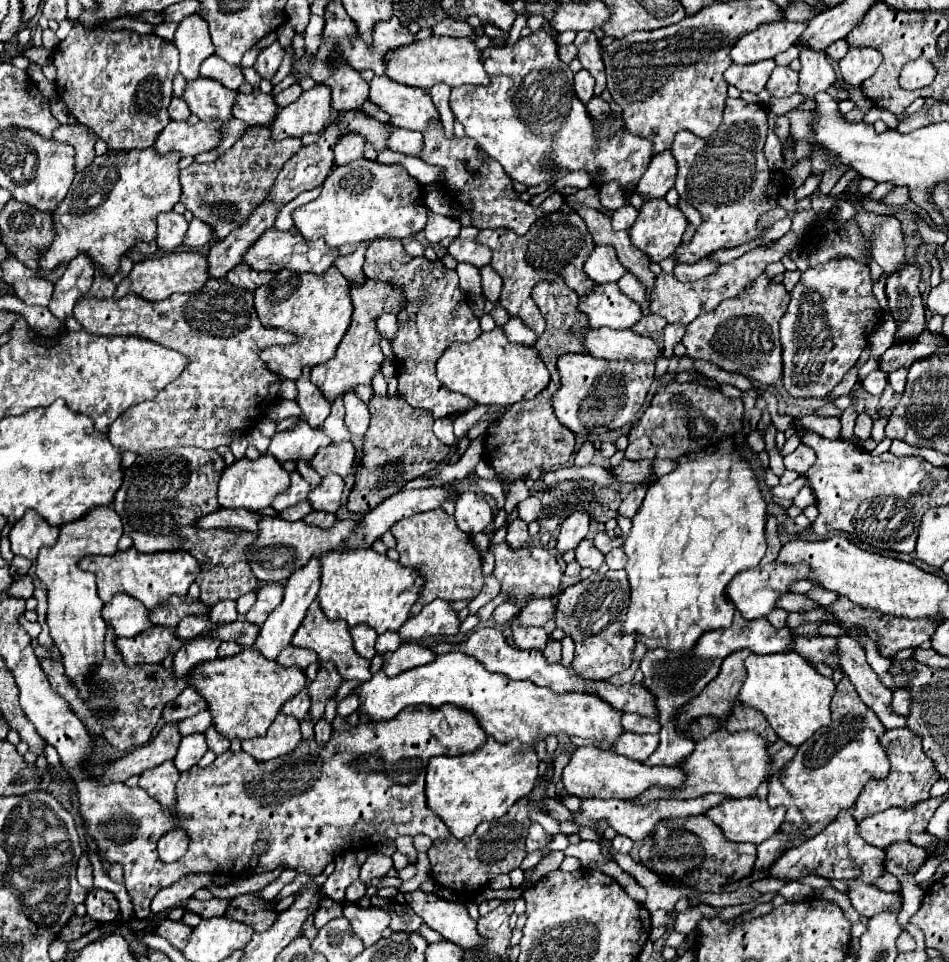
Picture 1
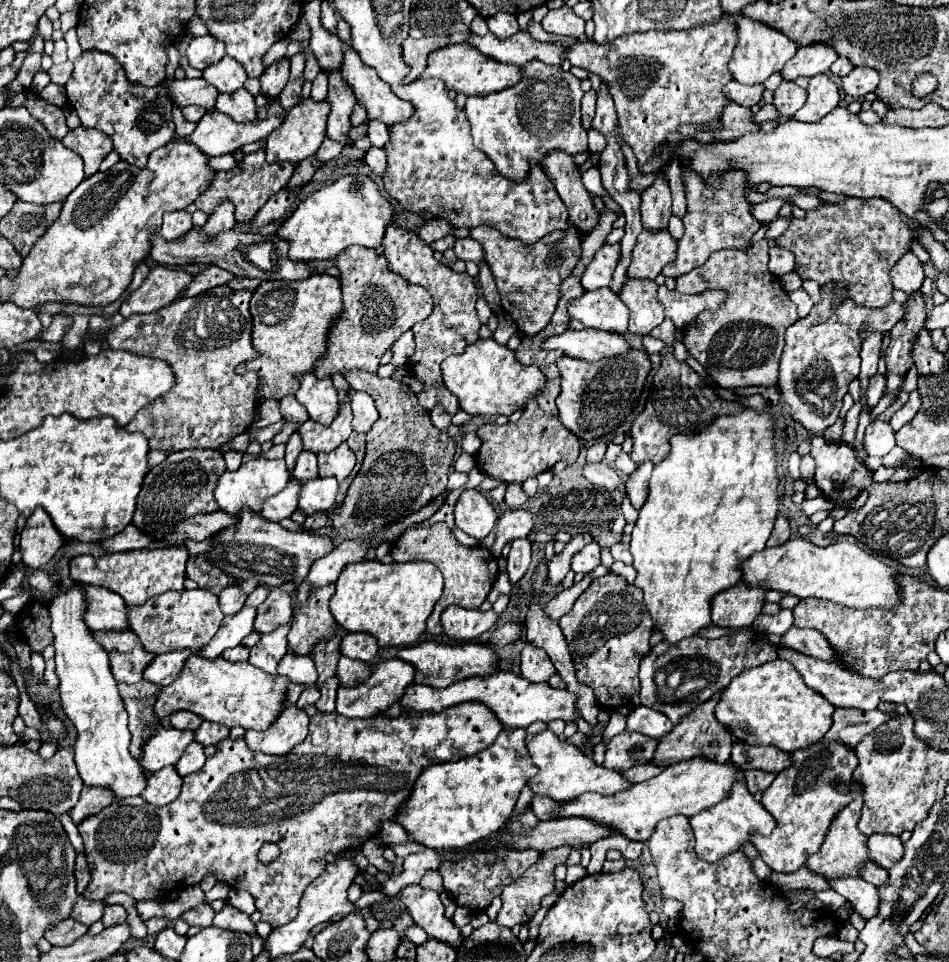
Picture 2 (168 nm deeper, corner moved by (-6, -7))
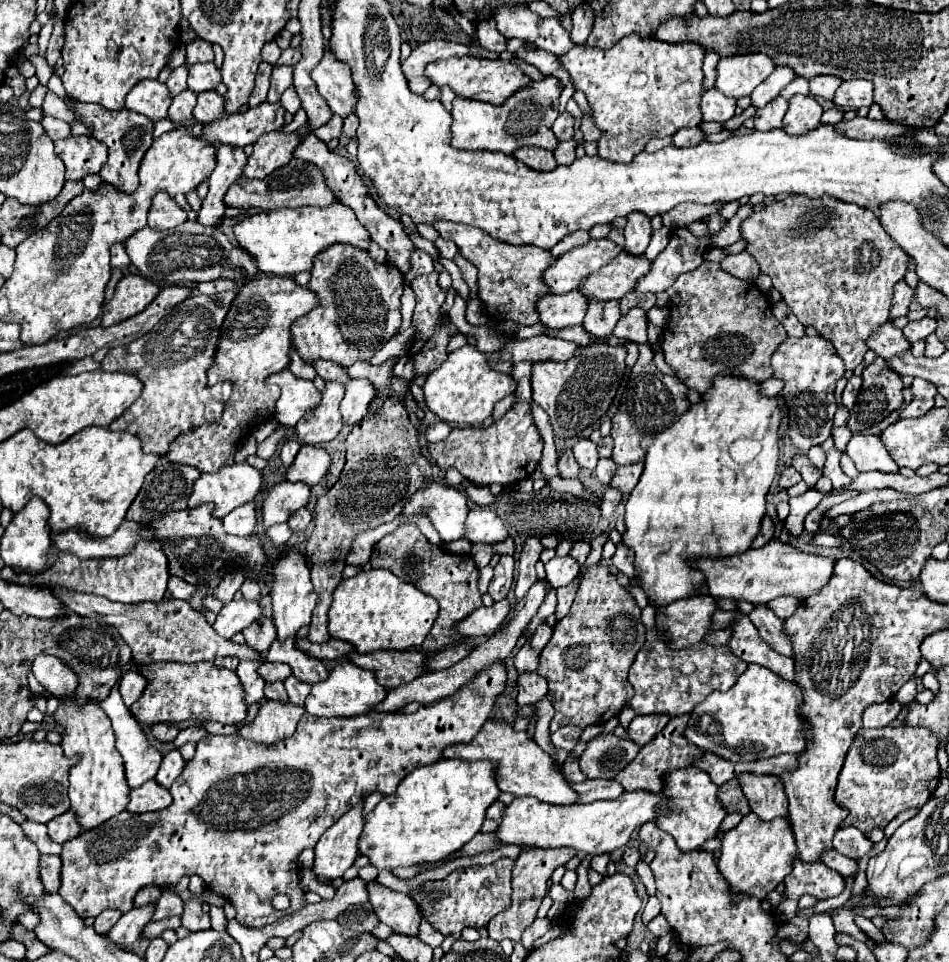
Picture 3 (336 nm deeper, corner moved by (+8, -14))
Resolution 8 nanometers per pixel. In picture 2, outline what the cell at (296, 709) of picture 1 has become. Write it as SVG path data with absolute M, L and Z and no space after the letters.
M310 685L310 687L306 687L306 691L300 695L300 699L298 699L296 707L306 709L308 705L316 705L316 701L318 701L318 699L320 699L320 691L316 689L316 685Z

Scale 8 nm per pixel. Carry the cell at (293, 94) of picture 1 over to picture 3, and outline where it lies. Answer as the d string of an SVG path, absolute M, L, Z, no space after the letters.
M274 66L272 76L270 76L270 90L268 90L268 100L278 102L282 92L292 86L292 68L288 66Z

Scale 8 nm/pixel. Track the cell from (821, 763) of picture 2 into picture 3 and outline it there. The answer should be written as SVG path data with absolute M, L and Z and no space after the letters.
M752 812L742 818L742 822L722 836L718 872L730 886L734 902L740 902L740 896L752 896L764 900L784 876L792 870L792 860L798 858L798 848L788 818L774 818L770 822L758 820Z

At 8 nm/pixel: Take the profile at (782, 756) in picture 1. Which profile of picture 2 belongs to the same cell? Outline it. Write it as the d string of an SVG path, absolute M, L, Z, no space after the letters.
M750 769L746 773L746 785L748 785L748 791L750 793L756 793L756 791L766 791L770 787L770 783L774 781L776 775L772 775L772 771L760 771L760 769Z

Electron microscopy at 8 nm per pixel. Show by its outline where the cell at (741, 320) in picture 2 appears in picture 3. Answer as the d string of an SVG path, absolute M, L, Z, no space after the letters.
M702 262L696 270L678 276L678 280L668 288L670 294L670 318L662 328L662 352L666 364L674 370L674 376L696 392L706 392L710 380L718 374L742 374L754 382L764 382L772 378L770 358L778 346L788 338L784 326L774 318L772 304L756 288L756 284L734 278L732 274L720 270L718 262Z

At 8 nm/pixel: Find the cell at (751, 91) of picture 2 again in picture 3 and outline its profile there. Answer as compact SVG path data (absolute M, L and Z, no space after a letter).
M716 88L704 92L702 96L702 120L704 122L726 122L734 116L736 110L736 100L720 94Z

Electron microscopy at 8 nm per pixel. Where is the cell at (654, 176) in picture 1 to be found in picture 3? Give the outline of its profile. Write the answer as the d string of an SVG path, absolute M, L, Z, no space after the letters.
M638 212L630 214L626 230L624 230L624 238L626 238L624 250L632 256L642 256L650 244L650 234L652 234L650 218Z

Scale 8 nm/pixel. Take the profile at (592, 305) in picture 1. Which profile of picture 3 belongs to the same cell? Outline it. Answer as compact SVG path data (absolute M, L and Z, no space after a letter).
M572 290L570 294L546 294L542 300L536 302L536 310L540 316L540 322L548 328L564 328L582 324L586 316L588 300Z

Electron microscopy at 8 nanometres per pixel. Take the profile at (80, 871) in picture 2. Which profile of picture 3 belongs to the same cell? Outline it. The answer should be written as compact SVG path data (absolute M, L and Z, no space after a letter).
M42 856L40 858L40 878L44 884L44 890L50 894L56 894L60 888L60 856Z

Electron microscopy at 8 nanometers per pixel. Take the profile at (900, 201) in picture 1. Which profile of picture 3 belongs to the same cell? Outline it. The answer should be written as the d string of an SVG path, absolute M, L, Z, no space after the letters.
M792 194L786 200L766 204L760 212L752 212L740 224L740 232L742 232L742 240L746 242L746 252L756 258L756 262L760 266L760 272L768 274L772 278L774 288L782 294L784 302L792 308L792 312L798 316L798 320L804 322L806 326L814 326L820 332L820 336L824 336L826 340L830 340L834 344L838 356L844 360L846 368L854 370L862 362L862 358L864 358L864 354L868 350L866 348L866 338L888 320L888 312L890 312L890 306L892 306L894 286L904 278L904 274L908 270L906 268L906 262L908 262L906 252L896 246L896 242L886 234L886 230L882 230L882 226L878 222L878 216L874 216L874 212L868 210L868 208L860 208L860 206L854 206L854 204L848 204L848 202L838 202L836 198L802 198L802 194Z

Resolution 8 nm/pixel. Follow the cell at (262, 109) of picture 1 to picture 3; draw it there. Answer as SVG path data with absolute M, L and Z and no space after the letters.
M206 90L202 94L198 94L198 102L194 106L194 120L202 122L202 124L210 124L214 120L218 120L224 114L224 100L220 94L216 94L214 90Z

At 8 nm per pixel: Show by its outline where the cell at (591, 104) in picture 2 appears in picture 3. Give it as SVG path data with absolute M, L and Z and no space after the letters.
M568 112L560 114L560 118L554 122L552 130L554 130L554 136L556 136L560 142L570 140L570 138L574 136L574 118L572 118Z

